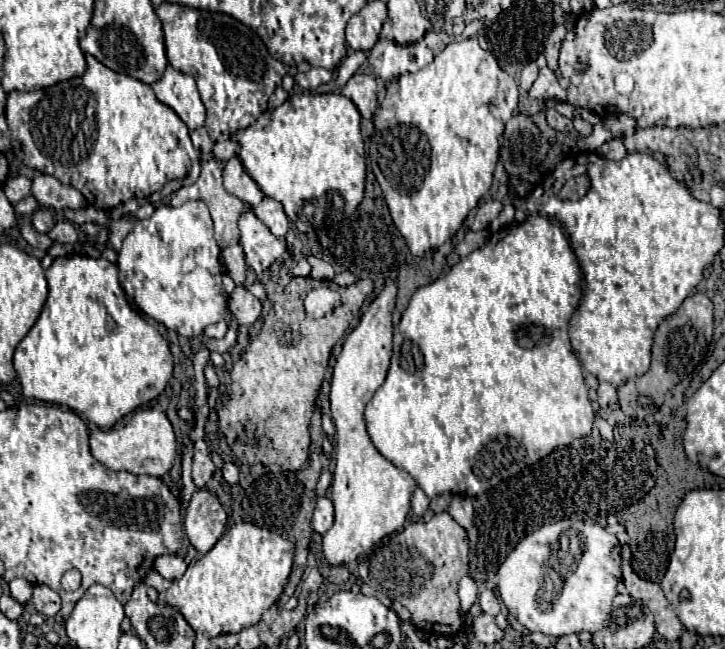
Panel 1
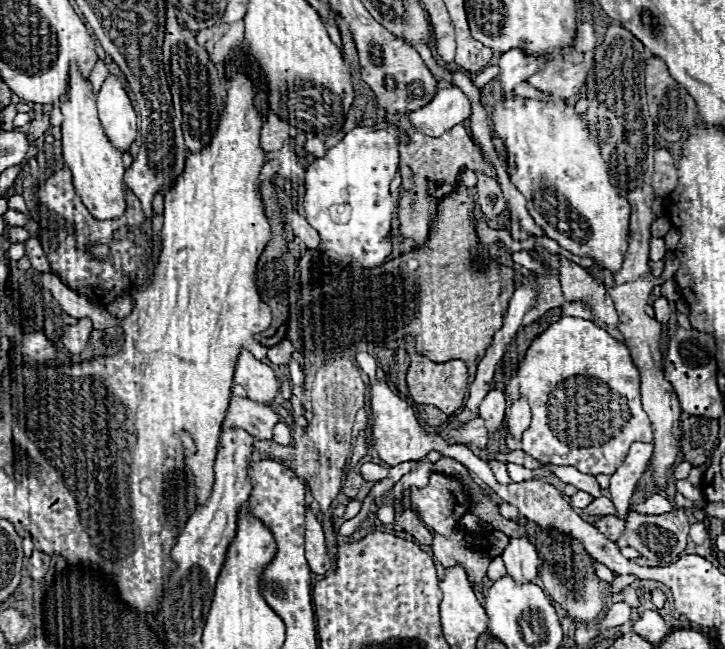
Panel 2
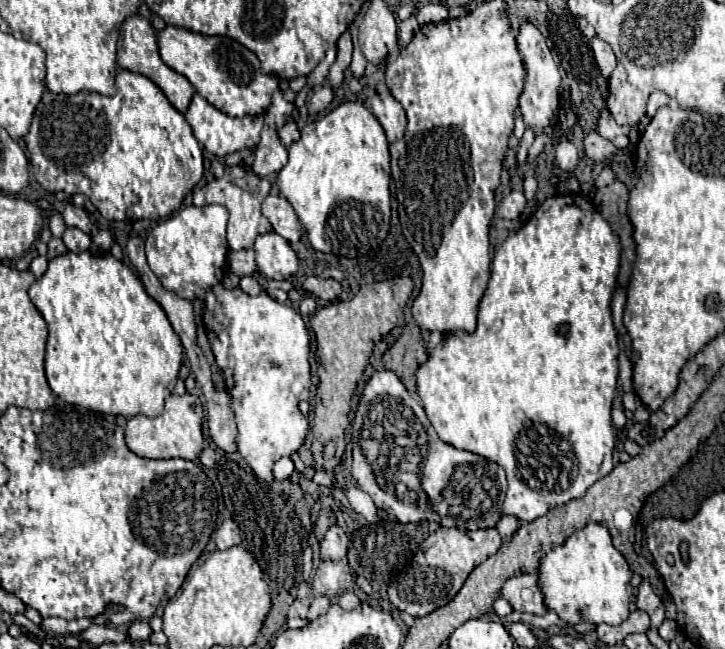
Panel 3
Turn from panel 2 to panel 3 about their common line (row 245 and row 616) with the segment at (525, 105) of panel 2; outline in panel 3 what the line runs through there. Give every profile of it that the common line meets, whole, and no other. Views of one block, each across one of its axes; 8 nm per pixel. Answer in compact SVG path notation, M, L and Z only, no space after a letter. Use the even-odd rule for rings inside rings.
M590 522L568 536L562 546L542 556L538 566L538 586L542 588L544 604L548 610L554 610L568 626L576 626L580 622L596 626L622 624L630 614L630 578L632 570L628 562L614 548L608 528L598 522Z

